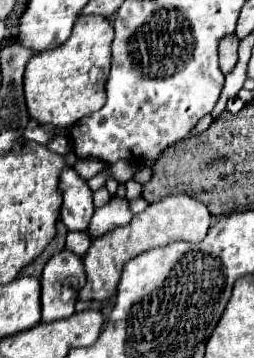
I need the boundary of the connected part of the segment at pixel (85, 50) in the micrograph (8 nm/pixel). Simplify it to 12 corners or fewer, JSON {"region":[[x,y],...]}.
{"region":[[78,16],[24,74],[30,118],[68,128],[106,102],[114,28]]}

